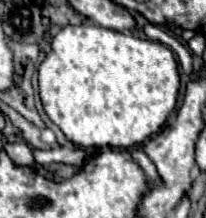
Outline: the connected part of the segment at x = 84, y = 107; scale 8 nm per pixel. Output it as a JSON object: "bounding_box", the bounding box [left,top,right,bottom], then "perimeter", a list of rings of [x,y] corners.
{"bounding_box":[38,25,180,149],"perimeter":[[[68,25],[60,29],[60,33],[52,39],[52,51],[38,67],[38,83],[46,115],[62,129],[68,141],[80,147],[130,149],[142,145],[150,135],[164,127],[180,93],[178,63],[166,45],[98,25]]]}

